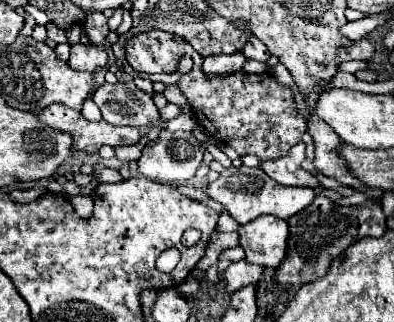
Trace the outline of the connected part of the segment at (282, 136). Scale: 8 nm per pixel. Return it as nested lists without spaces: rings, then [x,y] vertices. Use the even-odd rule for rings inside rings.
[[[239,71],[225,79],[213,77],[211,81],[205,79],[201,73],[191,73],[179,79],[179,89],[189,99],[199,125],[211,137],[233,147],[239,155],[251,153],[257,155],[261,161],[285,157],[307,131],[307,121],[295,109],[293,93],[285,85],[277,83],[271,73],[249,75]]]

